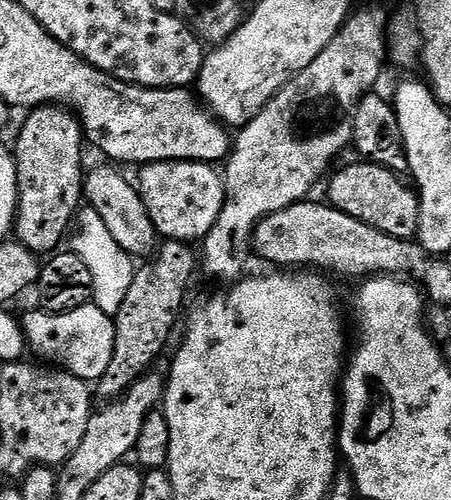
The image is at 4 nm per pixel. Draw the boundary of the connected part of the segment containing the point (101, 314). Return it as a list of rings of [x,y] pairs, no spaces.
[[[90,302],[80,304],[69,312],[46,312],[36,310],[23,316],[25,343],[30,353],[34,352],[42,361],[78,376],[86,382],[100,381],[101,376],[111,366],[111,358],[115,350],[114,317],[110,313],[99,310]]]

